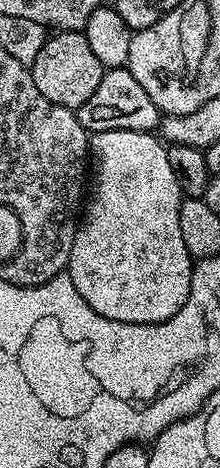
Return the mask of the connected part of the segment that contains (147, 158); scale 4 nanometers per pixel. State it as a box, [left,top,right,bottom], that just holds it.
[66,131,194,323]

